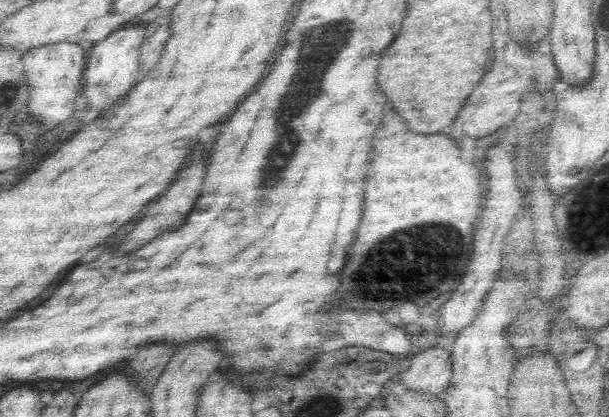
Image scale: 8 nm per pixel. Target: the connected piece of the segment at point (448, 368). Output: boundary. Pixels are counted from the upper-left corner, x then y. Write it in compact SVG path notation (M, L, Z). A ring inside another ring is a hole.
M433 346L419 352L410 364L397 378L399 386L402 384L407 391L437 397L449 386L453 370L451 348Z

